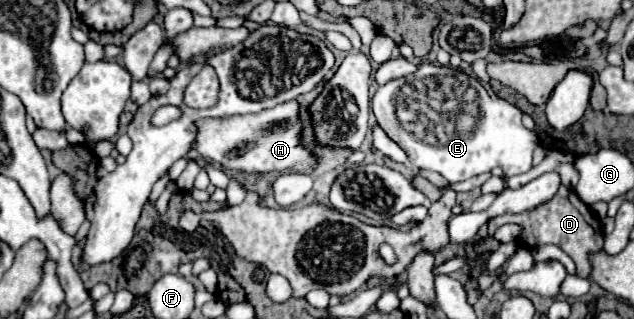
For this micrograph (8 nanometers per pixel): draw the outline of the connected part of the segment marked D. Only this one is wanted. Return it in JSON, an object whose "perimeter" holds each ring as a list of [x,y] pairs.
{"perimeter":[[[561,187],[557,191],[557,195],[553,199],[549,199],[549,203],[541,203],[541,207],[535,207],[533,211],[493,217],[489,221],[489,235],[493,235],[501,225],[507,225],[507,223],[517,223],[521,227],[517,243],[523,247],[535,249],[535,247],[551,243],[551,245],[557,245],[559,249],[563,249],[573,259],[579,277],[589,277],[589,273],[591,273],[589,255],[603,249],[601,223],[597,221],[593,211],[585,203],[581,203],[581,199],[577,199],[575,191],[571,191],[567,187]]]}

